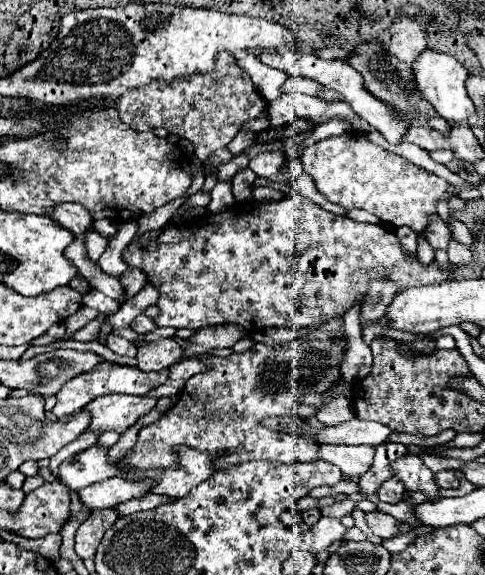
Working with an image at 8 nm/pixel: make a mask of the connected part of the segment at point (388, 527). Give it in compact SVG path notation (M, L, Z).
M367 512L365 514L367 526L371 528L371 532L379 538L393 538L395 536L395 528L397 528L397 520L385 512Z

